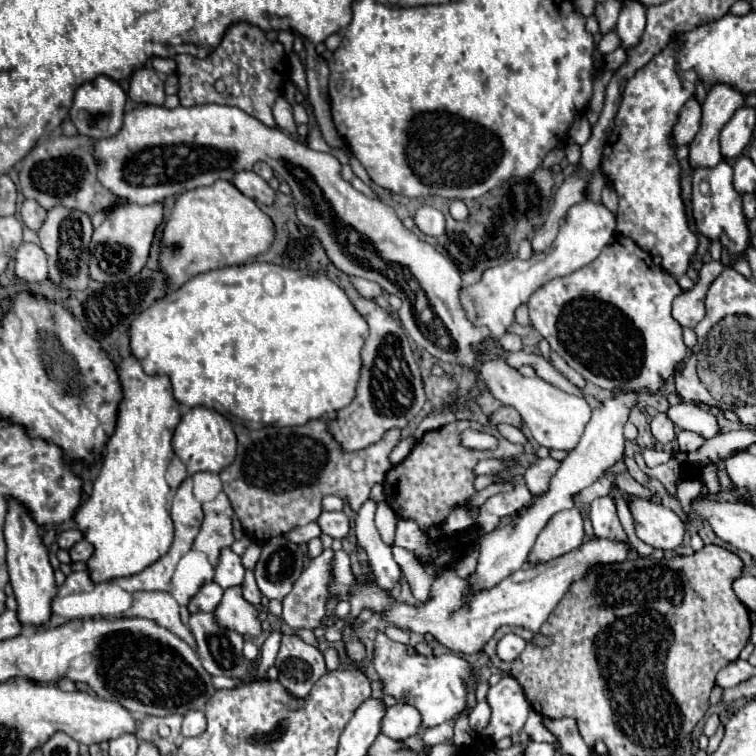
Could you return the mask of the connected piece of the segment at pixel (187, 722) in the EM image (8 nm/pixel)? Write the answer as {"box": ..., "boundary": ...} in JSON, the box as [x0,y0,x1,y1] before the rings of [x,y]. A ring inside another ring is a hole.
{"box":[183,710,207,736],"boundary":[[[191,710],[183,718],[183,736],[199,736],[207,728],[205,724],[205,714],[201,710]]]}

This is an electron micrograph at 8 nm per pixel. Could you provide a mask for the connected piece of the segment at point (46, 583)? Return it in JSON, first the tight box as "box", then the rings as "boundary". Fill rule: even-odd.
{"box":[5,500,57,628],"boundary":[[[11,500],[7,520],[5,520],[5,540],[7,540],[7,570],[11,586],[17,598],[17,614],[23,626],[39,628],[51,618],[51,602],[57,596],[57,586],[53,578],[53,568],[49,564],[47,548],[41,540],[39,526],[33,522],[29,512]]]}

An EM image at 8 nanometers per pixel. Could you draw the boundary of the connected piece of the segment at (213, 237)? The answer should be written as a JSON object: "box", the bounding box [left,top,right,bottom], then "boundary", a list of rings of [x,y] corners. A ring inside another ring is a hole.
{"box":[159,180,275,292],"boundary":[[[219,180],[211,186],[187,190],[179,194],[163,226],[159,270],[167,274],[165,292],[173,292],[201,272],[245,264],[247,260],[267,252],[271,242],[275,242],[275,226],[271,218],[253,198],[241,194],[231,182]]]}

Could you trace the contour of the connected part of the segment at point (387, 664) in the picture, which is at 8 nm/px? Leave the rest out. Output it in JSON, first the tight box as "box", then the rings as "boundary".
{"box":[373,632,477,728],"boundary":[[[383,632],[375,638],[373,650],[373,666],[383,682],[383,694],[393,696],[395,700],[405,700],[407,704],[415,706],[421,712],[423,728],[433,728],[443,724],[445,720],[455,718],[467,702],[465,682],[475,684],[477,678],[471,670],[471,664],[457,654],[443,654],[443,656],[421,656],[409,654],[405,644],[393,642]]]}

